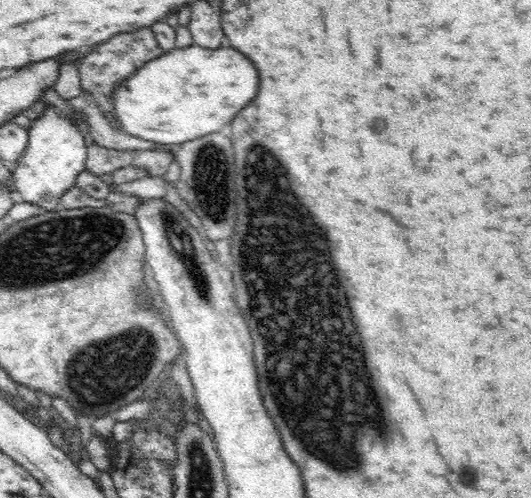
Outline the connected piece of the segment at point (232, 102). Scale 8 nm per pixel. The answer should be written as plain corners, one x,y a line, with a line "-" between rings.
195,43
184,50
167,51
166,55
148,62
131,75
126,84
122,84
114,94
116,104
116,122
132,136
152,140
162,145
176,145
188,140
202,138
206,134
218,132
232,120
249,101
252,102
258,94
258,70
250,58
242,58
238,50
230,47
220,47
219,50
209,50

